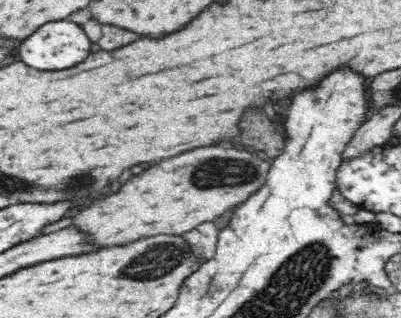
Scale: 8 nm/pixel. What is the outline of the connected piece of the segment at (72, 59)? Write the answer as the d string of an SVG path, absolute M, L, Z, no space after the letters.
M67 19L43 24L18 43L18 56L36 70L64 70L68 66L76 66L78 62L86 60L90 50L92 42L88 40L83 27Z

